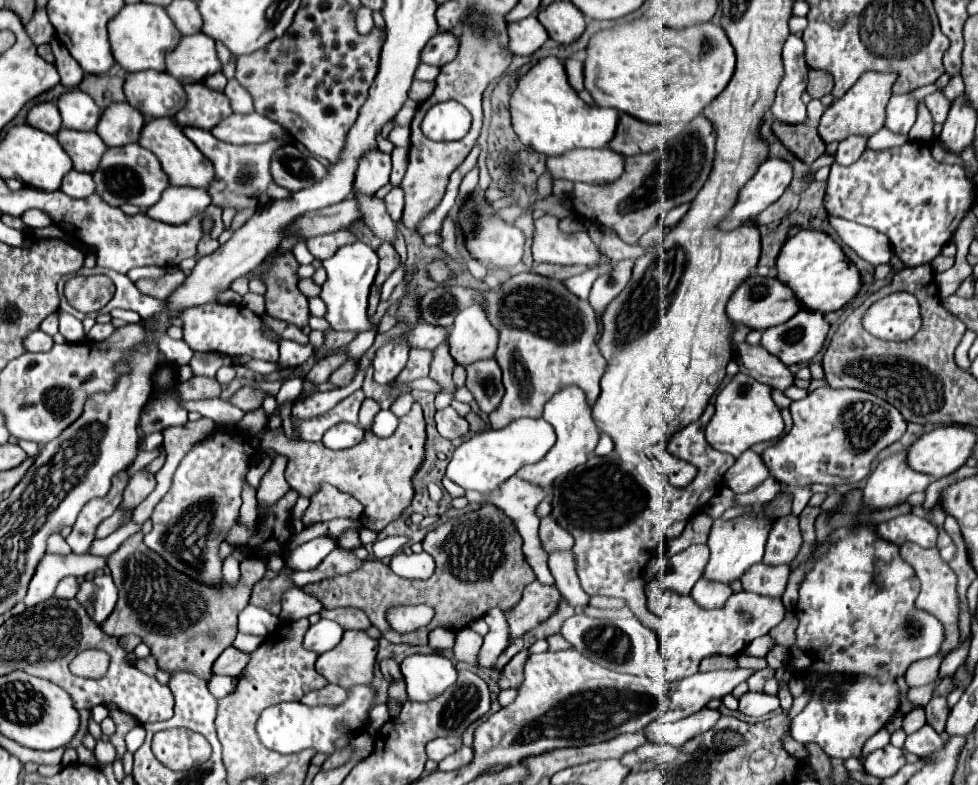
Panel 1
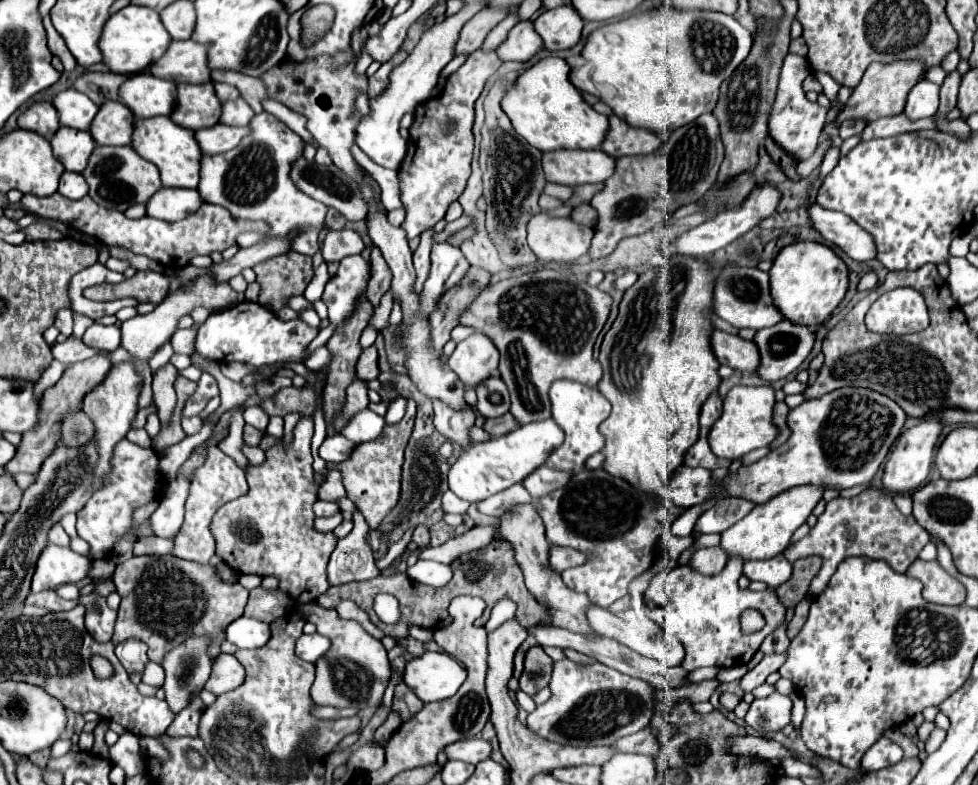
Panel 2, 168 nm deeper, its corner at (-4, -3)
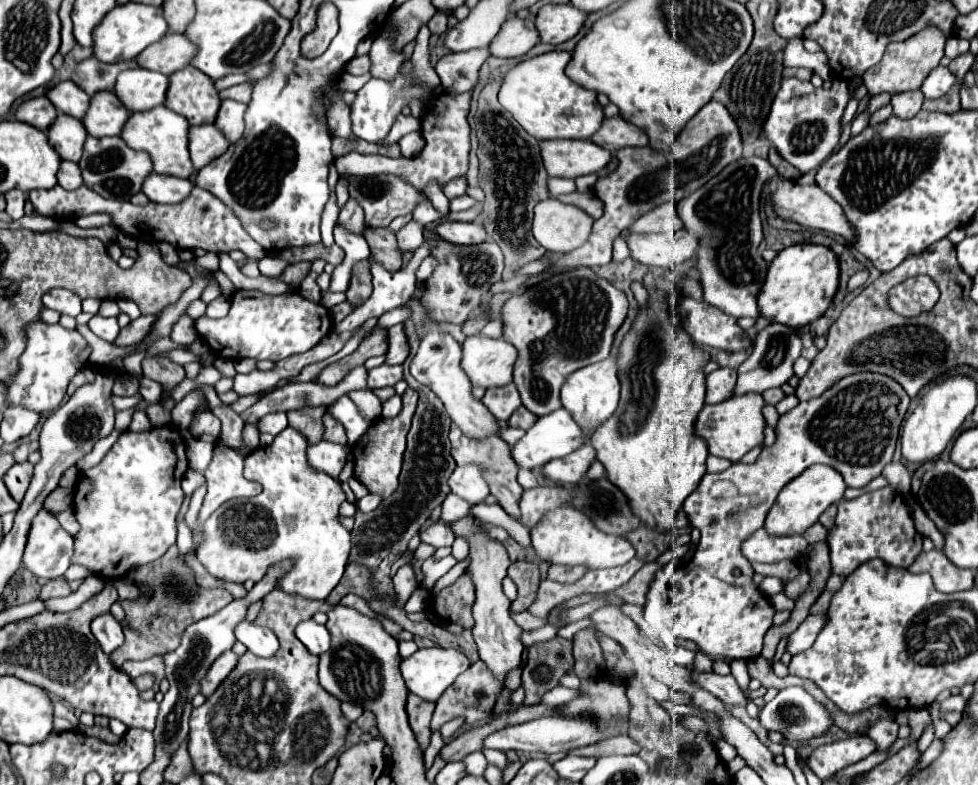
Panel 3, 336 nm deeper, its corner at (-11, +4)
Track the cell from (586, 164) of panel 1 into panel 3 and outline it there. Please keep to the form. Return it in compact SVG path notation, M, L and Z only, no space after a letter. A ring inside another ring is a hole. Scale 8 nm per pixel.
M553 139L553 141L541 141L539 147L549 177L577 179L581 175L597 173L611 159L611 153L607 149L591 141Z

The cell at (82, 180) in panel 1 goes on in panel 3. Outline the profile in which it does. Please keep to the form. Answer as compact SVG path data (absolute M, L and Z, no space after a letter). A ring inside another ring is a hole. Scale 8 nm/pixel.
M61 161L59 171L57 171L57 183L63 189L79 189L83 185L79 165L73 161Z

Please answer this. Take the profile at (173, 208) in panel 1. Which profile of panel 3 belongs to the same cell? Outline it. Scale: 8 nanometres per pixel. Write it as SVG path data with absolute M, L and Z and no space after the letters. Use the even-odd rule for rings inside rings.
M149 173L143 181L141 191L155 203L179 203L191 193L191 187L193 185L187 179Z

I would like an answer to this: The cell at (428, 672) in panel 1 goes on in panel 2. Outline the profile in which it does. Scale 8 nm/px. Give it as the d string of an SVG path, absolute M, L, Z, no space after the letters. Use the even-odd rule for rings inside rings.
M424 652L412 658L404 670L404 682L422 702L436 702L456 694L464 680L464 666L444 652Z

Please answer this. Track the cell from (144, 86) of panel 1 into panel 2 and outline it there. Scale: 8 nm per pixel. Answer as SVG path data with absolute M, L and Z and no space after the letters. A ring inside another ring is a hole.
M140 72L128 76L120 86L120 100L132 108L136 118L168 116L176 106L176 84L154 74Z

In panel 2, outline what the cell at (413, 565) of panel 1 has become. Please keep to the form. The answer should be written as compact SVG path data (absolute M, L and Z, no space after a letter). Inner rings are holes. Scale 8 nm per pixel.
M418 560L414 566L406 570L412 580L418 580L428 586L444 586L452 578L452 570L448 564L440 564L434 560Z

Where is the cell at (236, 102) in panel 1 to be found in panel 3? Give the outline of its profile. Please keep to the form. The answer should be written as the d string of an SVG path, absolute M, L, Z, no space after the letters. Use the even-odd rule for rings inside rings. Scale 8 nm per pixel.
M231 99L223 101L221 107L219 107L219 113L217 113L217 119L215 119L215 127L225 135L225 139L229 141L229 145L237 143L243 135L243 111L245 111L247 105L243 103L235 103Z

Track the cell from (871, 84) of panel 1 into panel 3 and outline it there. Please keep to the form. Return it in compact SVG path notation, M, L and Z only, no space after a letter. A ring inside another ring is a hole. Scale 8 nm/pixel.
M929 25L923 31L919 31L917 35L911 35L909 39L905 39L905 41L889 43L883 59L863 75L863 83L869 89L869 95L877 95L877 93L883 93L883 91L897 95L897 93L919 89L921 83L925 81L925 77L943 59L945 41L947 41L947 35L941 29L935 29L933 25Z

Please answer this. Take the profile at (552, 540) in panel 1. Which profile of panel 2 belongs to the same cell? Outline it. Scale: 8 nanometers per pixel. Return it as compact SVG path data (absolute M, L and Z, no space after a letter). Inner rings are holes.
M550 544L550 566L556 572L562 572L562 570L572 568L572 566L580 566L584 560L586 560L586 556L580 550Z

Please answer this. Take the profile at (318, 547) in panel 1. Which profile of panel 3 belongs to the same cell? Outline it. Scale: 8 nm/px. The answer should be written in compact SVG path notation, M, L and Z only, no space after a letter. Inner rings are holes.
M369 493L369 495L365 495L363 499L359 499L359 509L361 509L361 511L373 511L379 503L381 503L381 495Z

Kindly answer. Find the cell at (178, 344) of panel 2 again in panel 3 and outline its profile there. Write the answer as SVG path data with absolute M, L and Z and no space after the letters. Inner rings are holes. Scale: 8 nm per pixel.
M217 297L215 301L211 301L209 305L207 305L207 317L213 317L213 319L217 319L217 317L225 317L229 313L229 299L227 297Z

